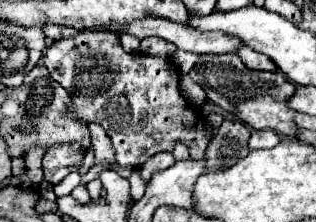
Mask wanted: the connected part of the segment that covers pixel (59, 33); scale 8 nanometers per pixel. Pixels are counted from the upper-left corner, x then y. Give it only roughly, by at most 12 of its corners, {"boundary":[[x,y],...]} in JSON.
{"boundary":[[65,25],[41,27],[45,37],[59,41],[77,33]]}

